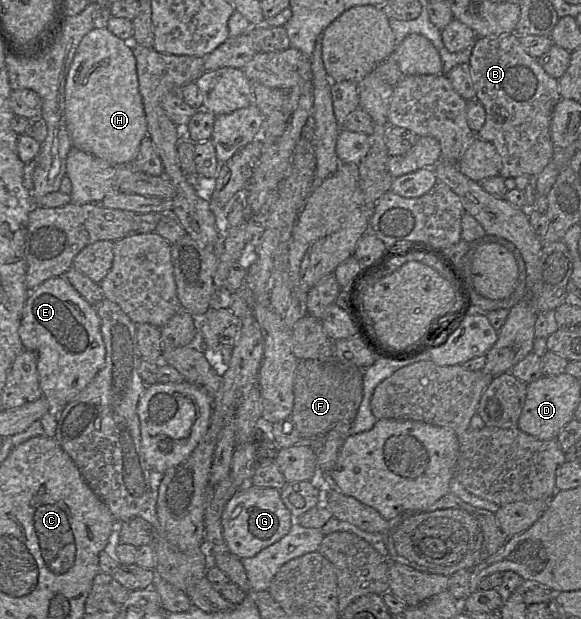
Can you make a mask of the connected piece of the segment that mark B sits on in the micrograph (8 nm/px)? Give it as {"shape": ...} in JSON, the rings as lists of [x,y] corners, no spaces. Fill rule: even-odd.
{"shape":[[[506,34],[498,37],[477,37],[469,65],[472,71],[476,97],[484,106],[486,120],[477,136],[491,142],[501,157],[500,175],[516,178],[520,175],[538,176],[555,153],[550,135],[552,112],[561,99],[559,79],[550,77],[538,63],[538,58],[529,55],[521,46],[519,35]]]}

